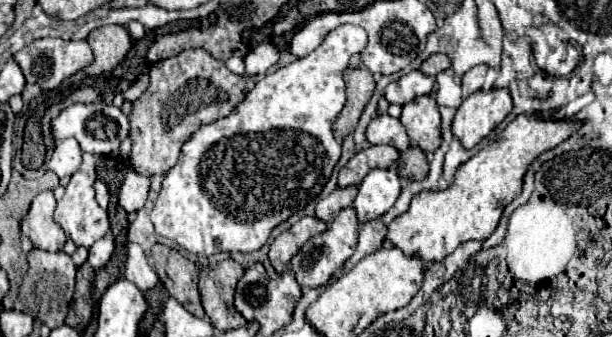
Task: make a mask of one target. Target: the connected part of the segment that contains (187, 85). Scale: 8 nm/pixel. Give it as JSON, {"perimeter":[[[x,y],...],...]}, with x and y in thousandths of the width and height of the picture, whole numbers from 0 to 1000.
{"perimeter":[[[332,142],[299,148],[283,172],[260,178],[243,214],[240,267],[217,303],[214,368],[214,469],[211,487],[224,516],[270,516],[289,487],[299,421],[328,374],[377,338],[400,291],[400,226],[381,220],[361,178],[351,178]]]}

